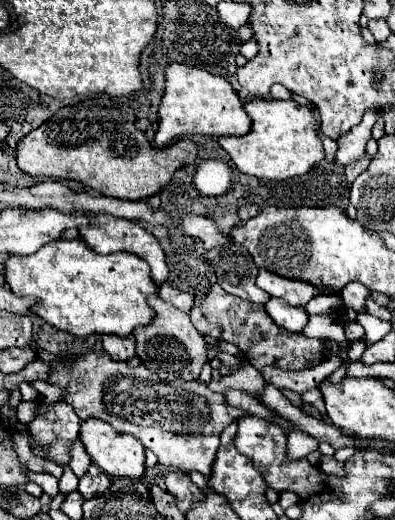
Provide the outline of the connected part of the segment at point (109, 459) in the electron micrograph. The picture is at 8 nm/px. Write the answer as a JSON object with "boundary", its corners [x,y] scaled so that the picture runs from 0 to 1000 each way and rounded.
{"boundary":[[[225,804],[205,815],[200,827],[200,846],[215,862],[215,869],[230,877],[230,885],[276,915],[296,915],[296,919],[357,919],[367,908],[367,862],[362,854],[327,835],[301,835],[291,831],[276,815],[266,815],[261,808],[241,808]]]}

